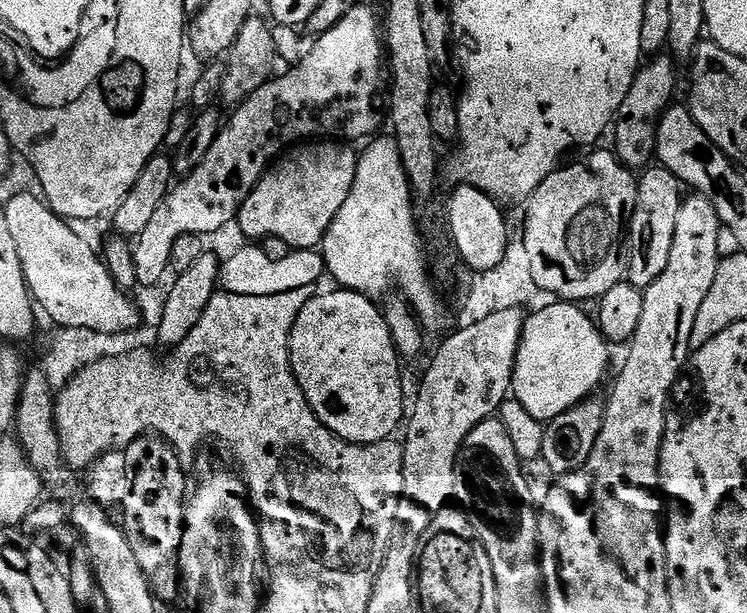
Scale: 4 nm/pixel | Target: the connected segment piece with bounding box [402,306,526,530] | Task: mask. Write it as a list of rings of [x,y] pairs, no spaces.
[[[509,306],[482,322],[467,328],[457,327],[453,336],[444,340],[436,352],[432,365],[424,372],[416,409],[411,409],[406,420],[408,433],[402,437],[404,445],[403,499],[414,507],[408,512],[408,524],[415,530],[427,525],[430,514],[435,514],[453,499],[454,466],[462,442],[483,420],[499,413],[512,390],[514,362],[526,312]]]

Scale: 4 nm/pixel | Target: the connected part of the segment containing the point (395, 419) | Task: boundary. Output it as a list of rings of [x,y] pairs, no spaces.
[[[335,291],[324,292],[321,296],[313,294],[310,302],[302,306],[288,339],[292,373],[314,414],[339,440],[348,440],[351,444],[377,444],[389,439],[406,416],[404,384],[400,381],[402,360],[377,301],[361,292]]]

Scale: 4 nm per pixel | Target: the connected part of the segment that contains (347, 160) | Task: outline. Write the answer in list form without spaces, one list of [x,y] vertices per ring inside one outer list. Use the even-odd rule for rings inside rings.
[[[308,142],[301,148],[304,148],[301,152],[289,151],[283,158],[277,159],[261,176],[256,189],[248,195],[246,202],[240,207],[238,225],[240,224],[241,230],[252,239],[249,241],[260,242],[273,236],[282,238],[282,242],[286,242],[292,250],[309,250],[308,248],[314,247],[315,244],[316,247],[323,245],[330,222],[334,222],[338,210],[342,210],[342,202],[346,202],[350,186],[354,186],[358,156],[355,151],[352,153],[348,149],[351,147],[341,146],[336,142]]]

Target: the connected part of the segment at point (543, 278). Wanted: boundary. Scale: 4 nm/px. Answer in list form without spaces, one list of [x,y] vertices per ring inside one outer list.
[[[615,151],[596,152],[593,156],[585,158],[581,164],[572,164],[569,168],[565,166],[557,167],[556,171],[551,172],[534,190],[526,201],[528,209],[524,212],[524,252],[528,255],[528,272],[532,275],[532,280],[544,292],[553,292],[553,297],[559,298],[564,302],[584,302],[580,300],[599,301],[601,296],[606,294],[614,286],[618,286],[626,276],[626,245],[630,240],[630,221],[633,212],[636,211],[636,189],[638,187],[637,177],[633,169],[624,167],[616,157]]]

